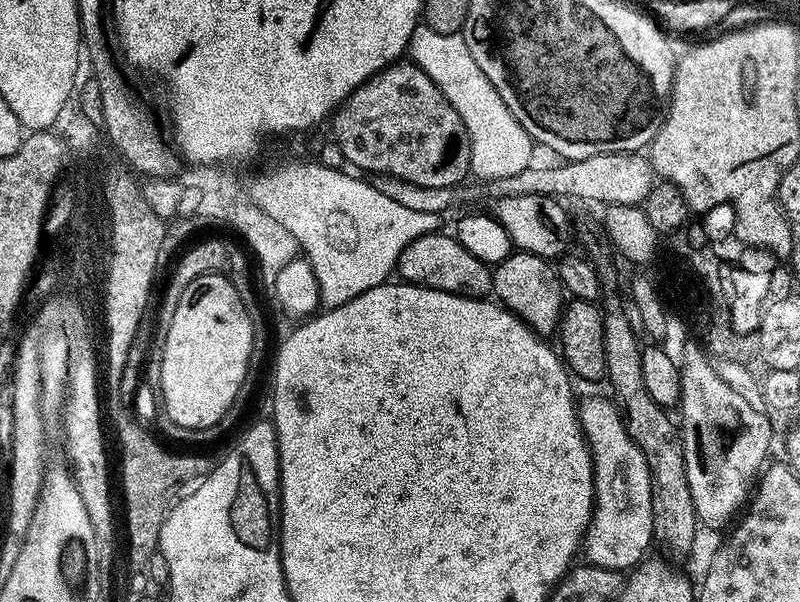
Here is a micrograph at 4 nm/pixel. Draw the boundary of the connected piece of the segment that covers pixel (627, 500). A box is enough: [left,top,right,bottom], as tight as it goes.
[578,396,654,570]

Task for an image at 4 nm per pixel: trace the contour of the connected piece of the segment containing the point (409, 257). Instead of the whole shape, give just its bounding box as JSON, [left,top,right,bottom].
[395,230,492,298]

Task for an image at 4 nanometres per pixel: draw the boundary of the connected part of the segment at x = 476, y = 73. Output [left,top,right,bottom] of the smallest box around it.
[407,22,534,182]

